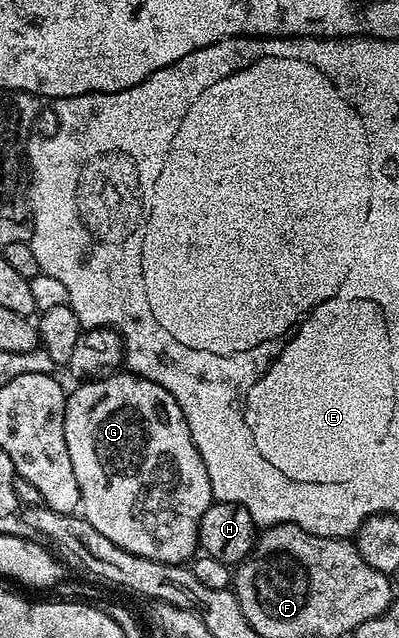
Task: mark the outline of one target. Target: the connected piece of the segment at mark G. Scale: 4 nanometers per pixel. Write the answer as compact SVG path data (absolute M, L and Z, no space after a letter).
M119 370L113 376L104 377L102 380L87 380L77 385L75 392L71 391L66 398L66 409L64 410L64 442L68 442L68 458L72 458L72 470L76 474L76 486L80 486L80 515L104 538L108 538L116 546L128 550L132 554L140 554L140 558L152 558L156 562L165 564L185 565L199 551L198 527L200 518L204 518L204 510L215 503L212 494L212 482L208 482L208 470L204 470L204 458L200 458L200 450L196 450L196 442L192 442L192 434L188 430L188 422L184 418L184 410L156 382L152 382L143 376L136 376L129 370Z

